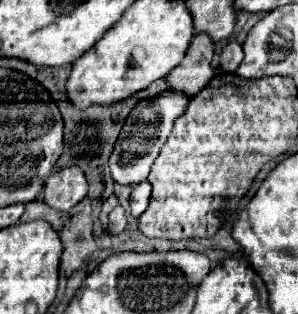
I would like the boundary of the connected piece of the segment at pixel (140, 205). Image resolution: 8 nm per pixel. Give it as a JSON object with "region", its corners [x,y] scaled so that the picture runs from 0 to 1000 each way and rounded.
{"region":[[[477,576],[477,583],[450,589],[443,615],[436,615],[436,678],[450,691],[470,691],[490,672],[497,640],[503,640],[503,583]]]}

